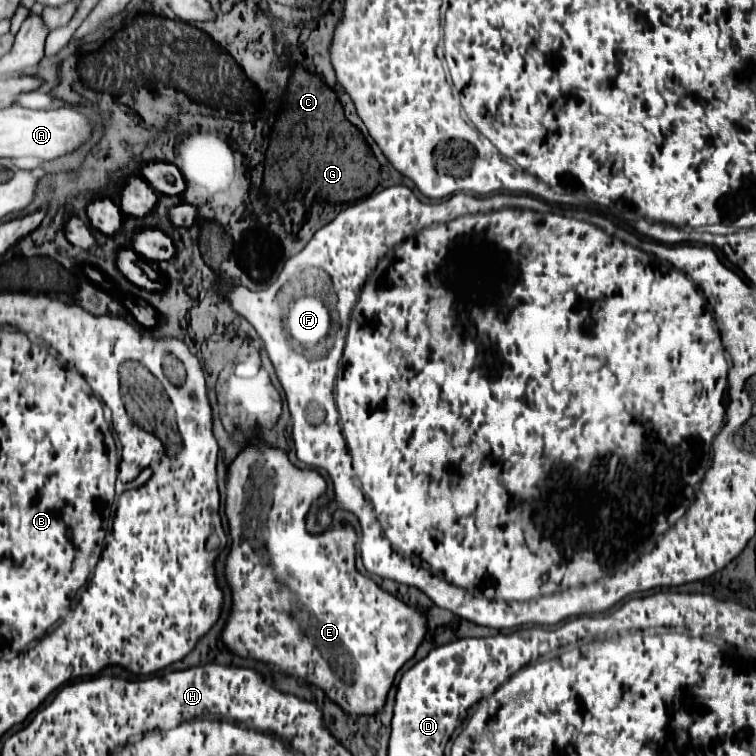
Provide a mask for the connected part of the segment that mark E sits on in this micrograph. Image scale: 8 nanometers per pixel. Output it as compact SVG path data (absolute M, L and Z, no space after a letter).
M250 439L246 443L246 447L238 453L238 457L228 465L224 513L228 517L228 529L230 529L232 545L230 545L230 553L226 557L226 563L224 563L224 575L226 575L226 583L230 585L230 591L232 591L232 607L230 607L226 627L224 627L222 635L220 635L220 639L238 657L244 657L244 659L252 657L256 661L276 665L282 673L294 675L294 677L302 679L304 683L320 687L332 699L336 697L336 705L342 707L342 711L348 713L348 715L376 715L386 705L386 697L388 697L388 691L392 687L392 681L394 681L398 669L408 659L414 657L418 645L422 643L422 639L426 635L426 615L418 607L410 607L404 601L396 599L392 593L380 589L370 577L362 575L356 569L356 529L350 523L334 523L332 527L328 527L324 533L318 533L318 535L312 535L312 533L306 531L306 515L310 513L312 505L324 493L326 493L326 481L318 471L298 469L296 465L290 463L284 449L272 447L272 445L268 445L264 441L258 441L258 439Z

